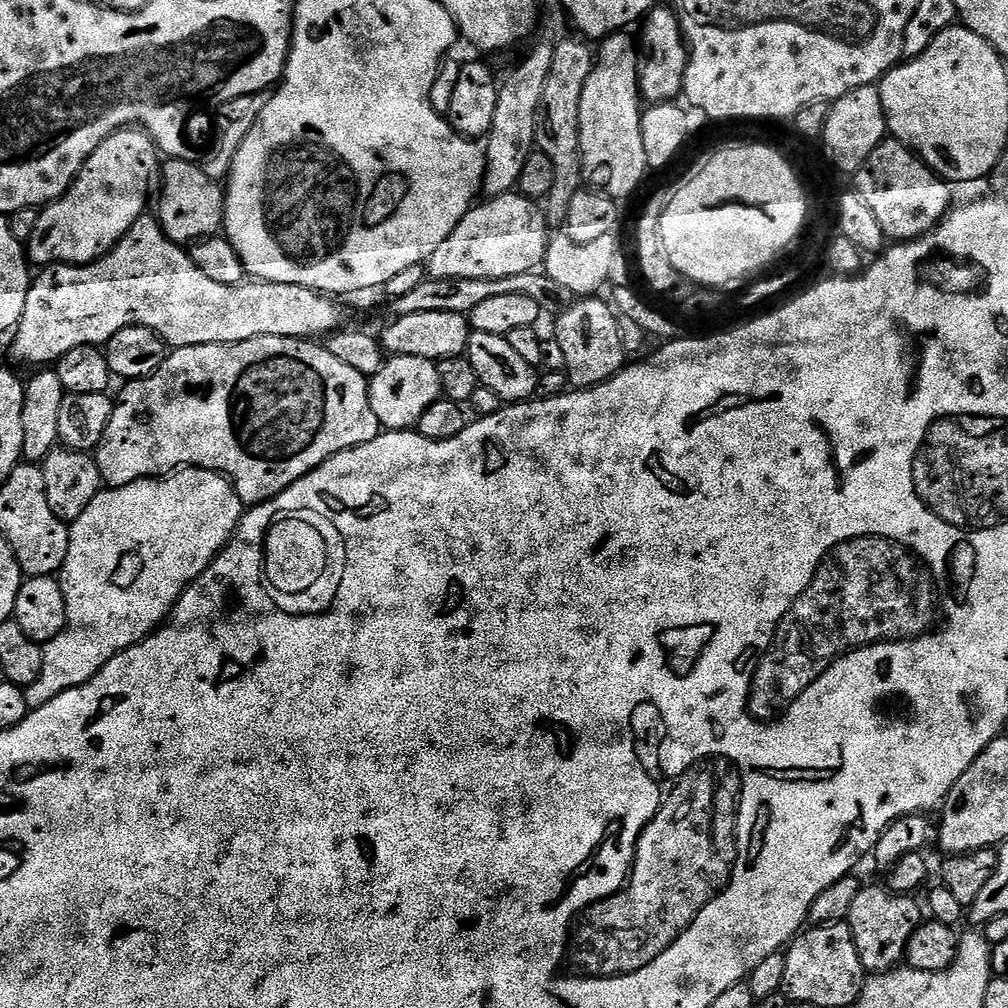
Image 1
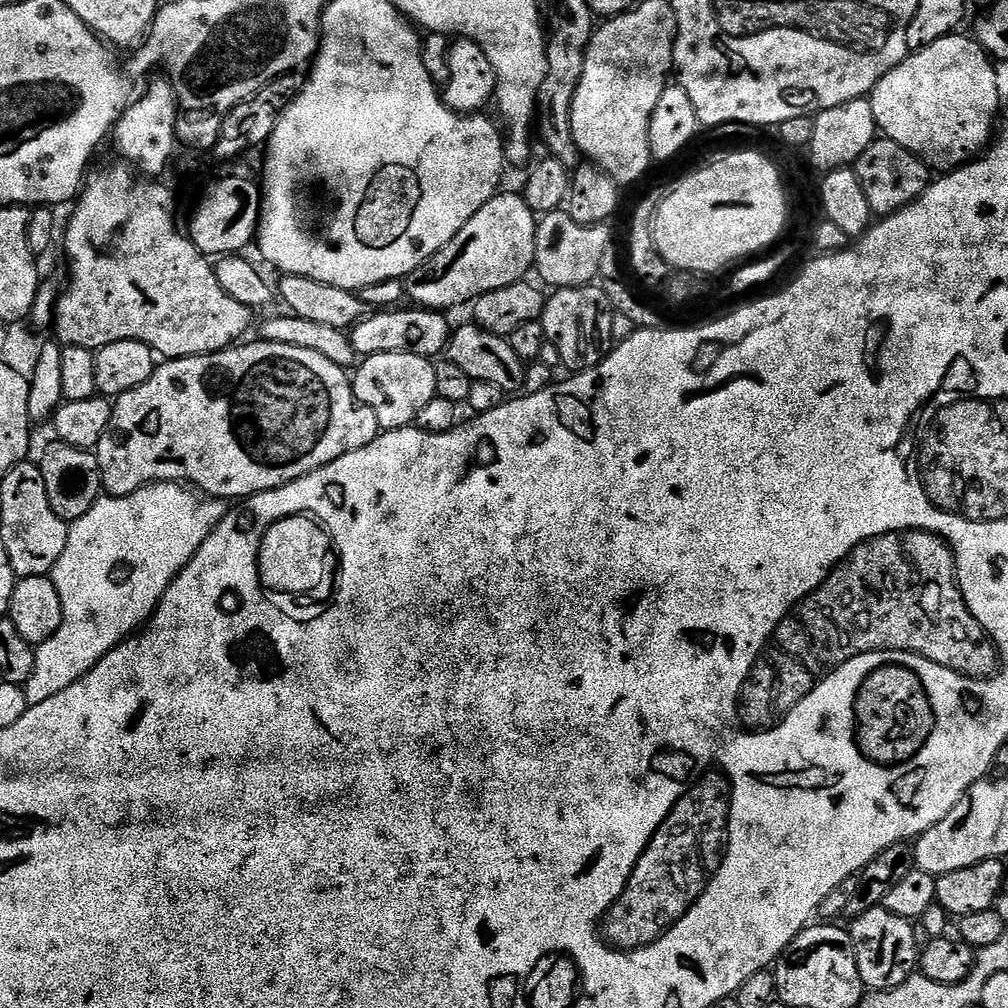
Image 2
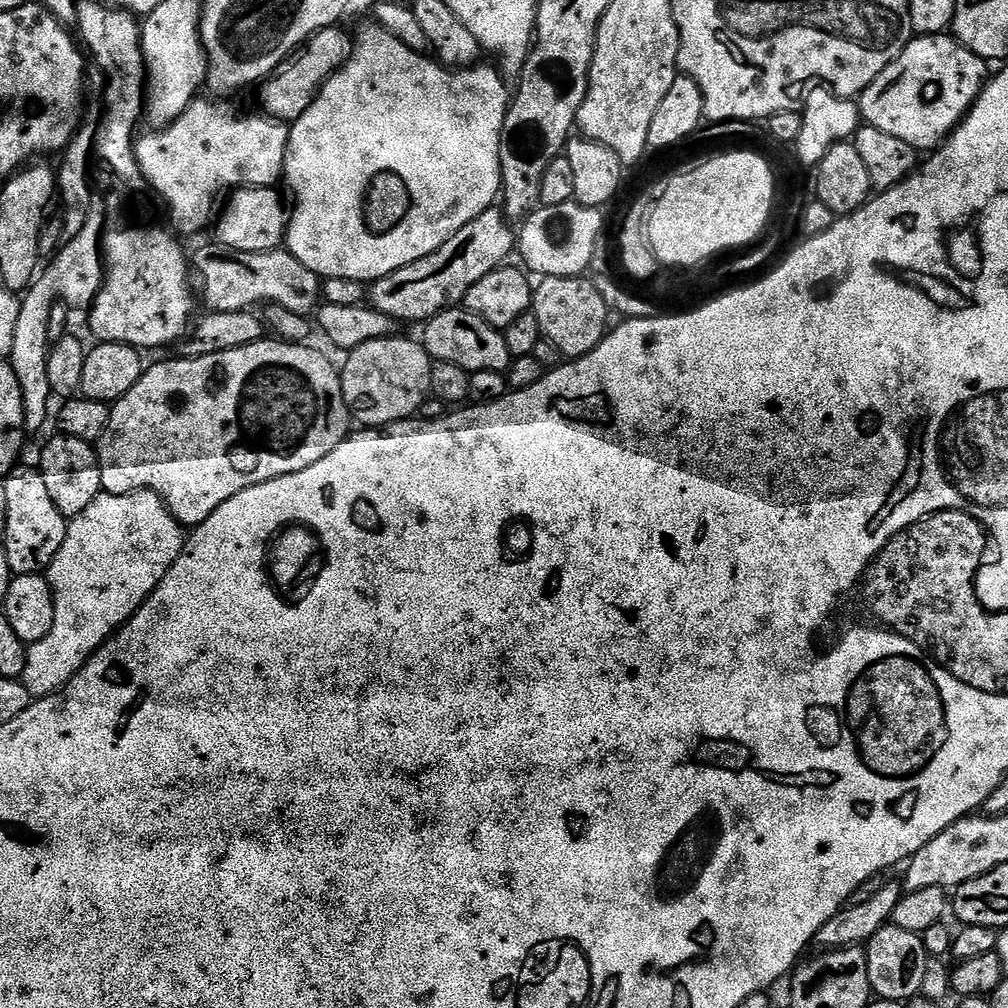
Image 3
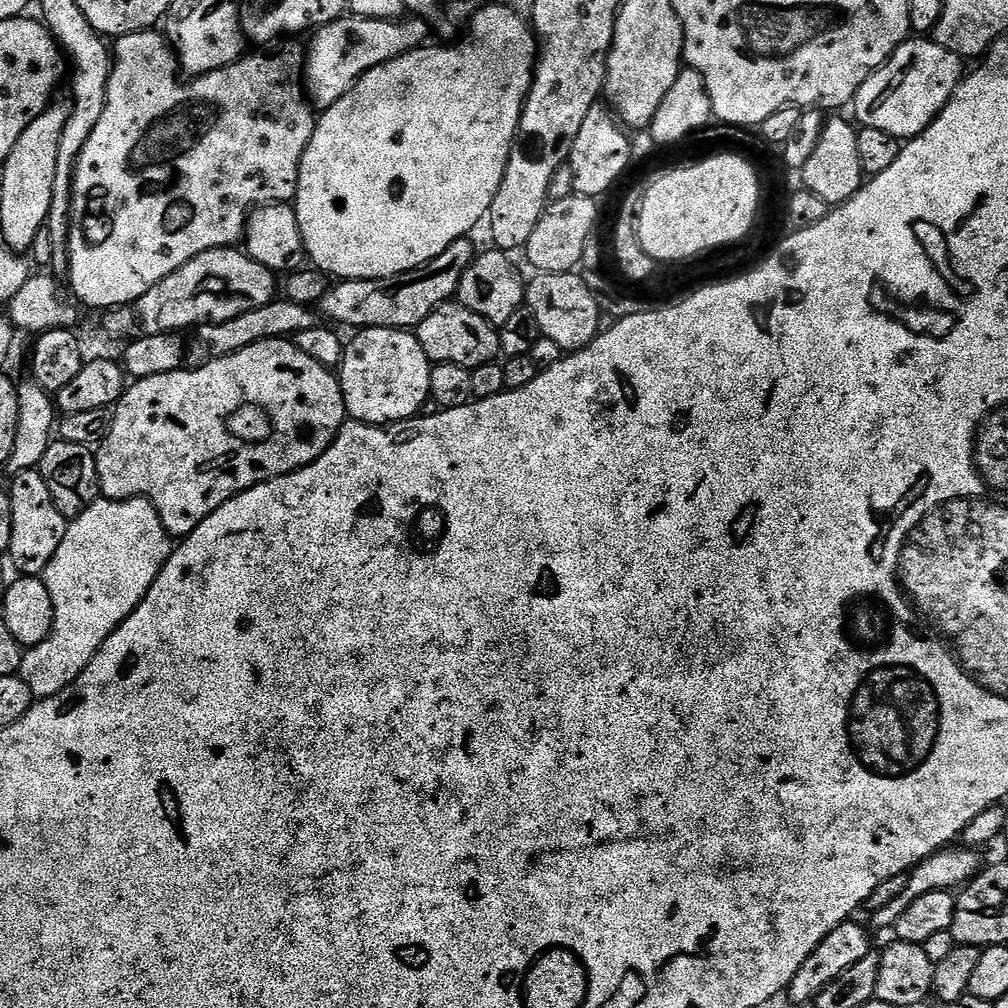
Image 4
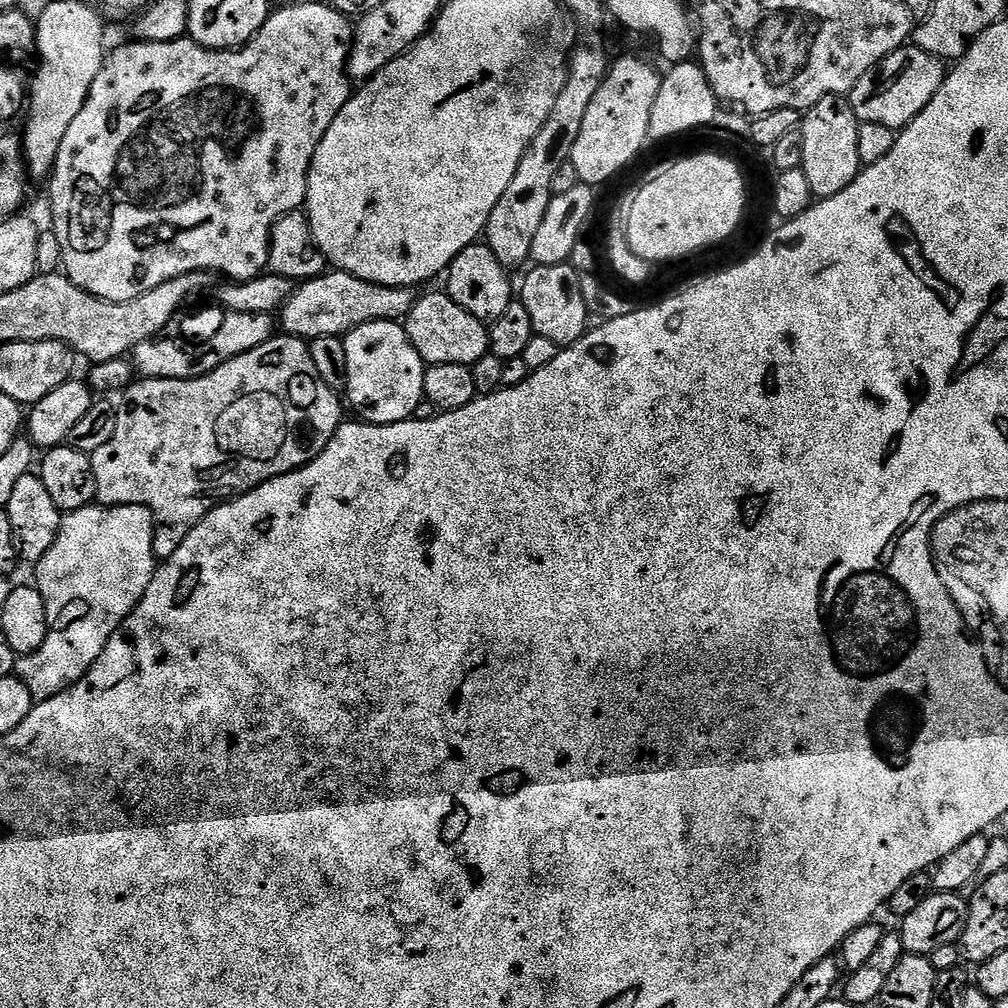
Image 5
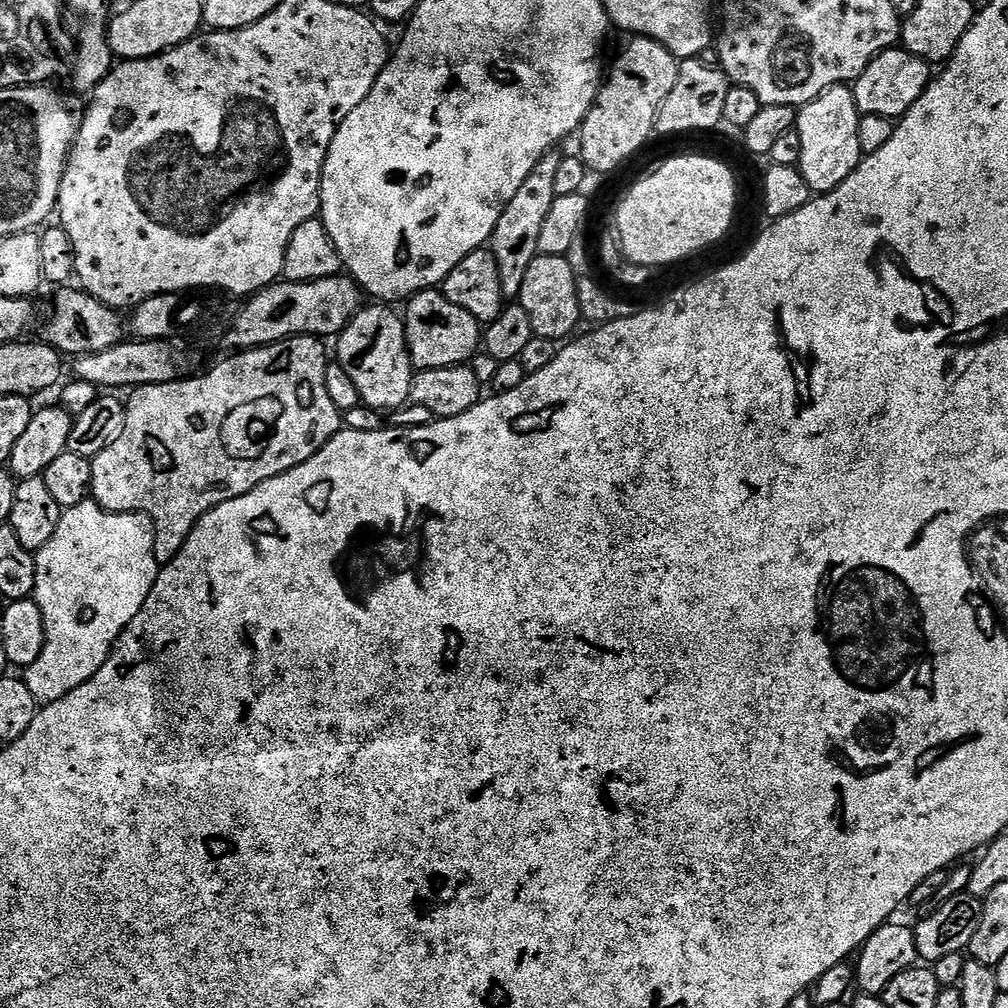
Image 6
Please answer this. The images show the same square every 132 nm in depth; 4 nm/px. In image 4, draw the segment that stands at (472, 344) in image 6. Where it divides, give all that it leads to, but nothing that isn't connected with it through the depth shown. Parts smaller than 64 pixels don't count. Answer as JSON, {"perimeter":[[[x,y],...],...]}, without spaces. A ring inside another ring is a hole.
{"perimeter":[[[449,302],[430,314],[415,329],[422,350],[426,350],[428,359],[433,364],[457,364],[463,368],[477,368],[483,364],[493,363],[501,355],[500,333],[486,318],[474,314],[465,304]]]}

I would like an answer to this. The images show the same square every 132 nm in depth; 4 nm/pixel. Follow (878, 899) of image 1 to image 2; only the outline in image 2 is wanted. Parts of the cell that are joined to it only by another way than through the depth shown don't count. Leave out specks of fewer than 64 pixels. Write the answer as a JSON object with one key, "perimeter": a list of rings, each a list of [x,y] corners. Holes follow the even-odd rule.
{"perimeter":[[[881,906],[871,908],[866,914],[855,917],[851,923],[850,931],[852,945],[856,951],[858,974],[865,989],[872,992],[889,992],[917,975],[922,944],[921,941],[916,941],[917,929],[913,921],[898,918],[898,914],[890,914],[890,910]]]}

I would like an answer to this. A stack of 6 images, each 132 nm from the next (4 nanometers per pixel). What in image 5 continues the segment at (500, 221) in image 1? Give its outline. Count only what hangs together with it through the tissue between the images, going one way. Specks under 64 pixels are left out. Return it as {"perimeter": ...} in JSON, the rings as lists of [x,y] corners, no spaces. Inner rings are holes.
{"perimeter":[[[339,270],[325,271],[323,276],[313,276],[305,280],[285,302],[278,312],[278,324],[289,336],[299,336],[311,342],[323,336],[341,338],[353,332],[358,326],[379,320],[403,321],[412,309],[414,292],[411,288],[382,286],[366,282],[349,272]]]}

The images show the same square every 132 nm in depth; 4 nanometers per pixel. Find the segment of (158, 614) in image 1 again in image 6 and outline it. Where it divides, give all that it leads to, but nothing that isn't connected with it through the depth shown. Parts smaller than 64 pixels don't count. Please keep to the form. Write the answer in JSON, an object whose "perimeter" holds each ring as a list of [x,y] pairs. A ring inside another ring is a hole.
{"perimeter":[[[95,502],[61,511],[54,538],[35,553],[34,599],[42,610],[46,642],[42,654],[34,658],[29,668],[23,669],[22,679],[26,686],[30,686],[30,694],[34,694],[37,705],[53,704],[58,698],[66,698],[70,690],[78,690],[82,682],[90,682],[90,678],[102,670],[102,662],[106,662],[122,630],[134,622],[134,614],[138,614],[146,598],[150,598],[150,590],[161,570],[161,565],[156,563],[155,545],[156,528],[152,519],[141,512],[107,512]]]}

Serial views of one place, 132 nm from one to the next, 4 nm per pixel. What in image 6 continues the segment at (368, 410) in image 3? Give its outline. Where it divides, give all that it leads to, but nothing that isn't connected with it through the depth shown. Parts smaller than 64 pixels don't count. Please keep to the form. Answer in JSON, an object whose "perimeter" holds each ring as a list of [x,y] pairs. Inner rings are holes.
{"perimeter":[[[361,307],[356,317],[346,325],[335,341],[335,359],[350,374],[350,382],[358,390],[361,401],[372,408],[400,408],[409,403],[414,369],[404,336],[404,321],[391,312],[391,307]]]}

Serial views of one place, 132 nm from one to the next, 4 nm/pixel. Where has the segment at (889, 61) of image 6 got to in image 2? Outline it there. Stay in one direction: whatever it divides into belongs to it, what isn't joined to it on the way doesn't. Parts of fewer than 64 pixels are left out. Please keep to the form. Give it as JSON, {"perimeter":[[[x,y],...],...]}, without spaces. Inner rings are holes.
{"perimeter":[[[960,35],[938,38],[934,46],[909,54],[886,78],[876,83],[876,89],[870,94],[877,129],[929,165],[937,164],[940,170],[958,168],[981,155],[993,139],[998,124],[996,115],[1000,112],[1000,76],[993,57],[971,35]]]}

